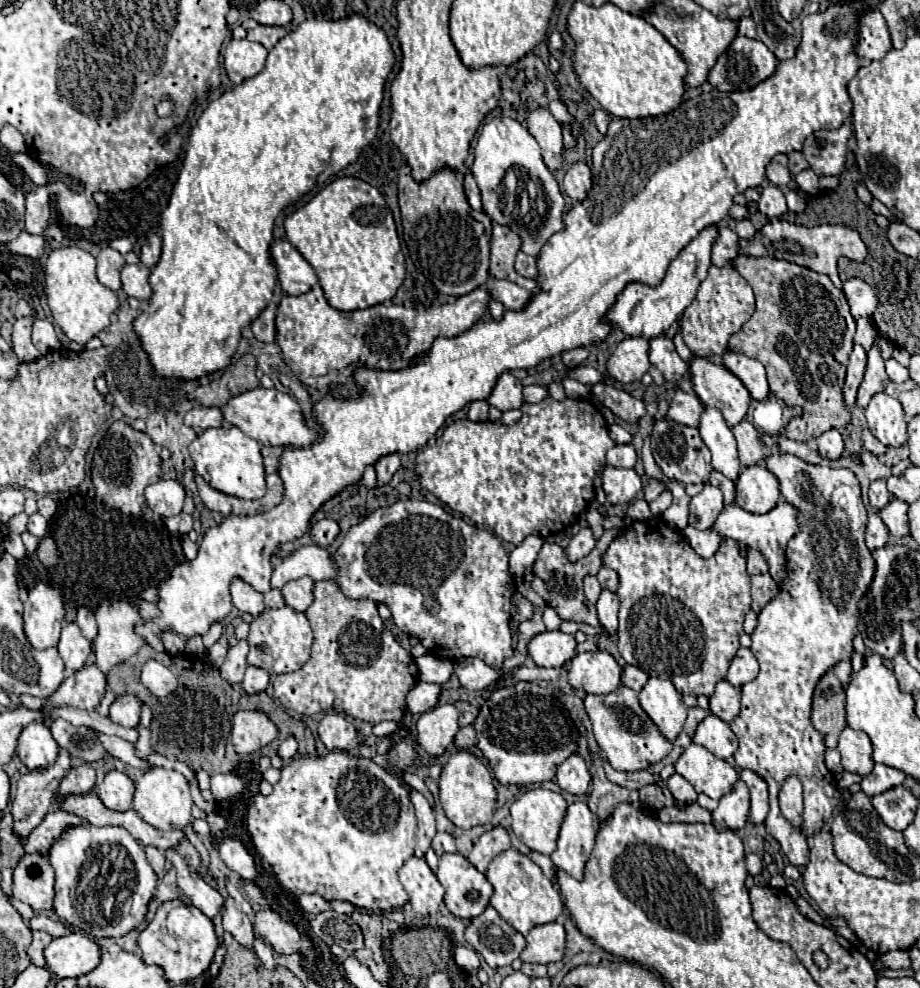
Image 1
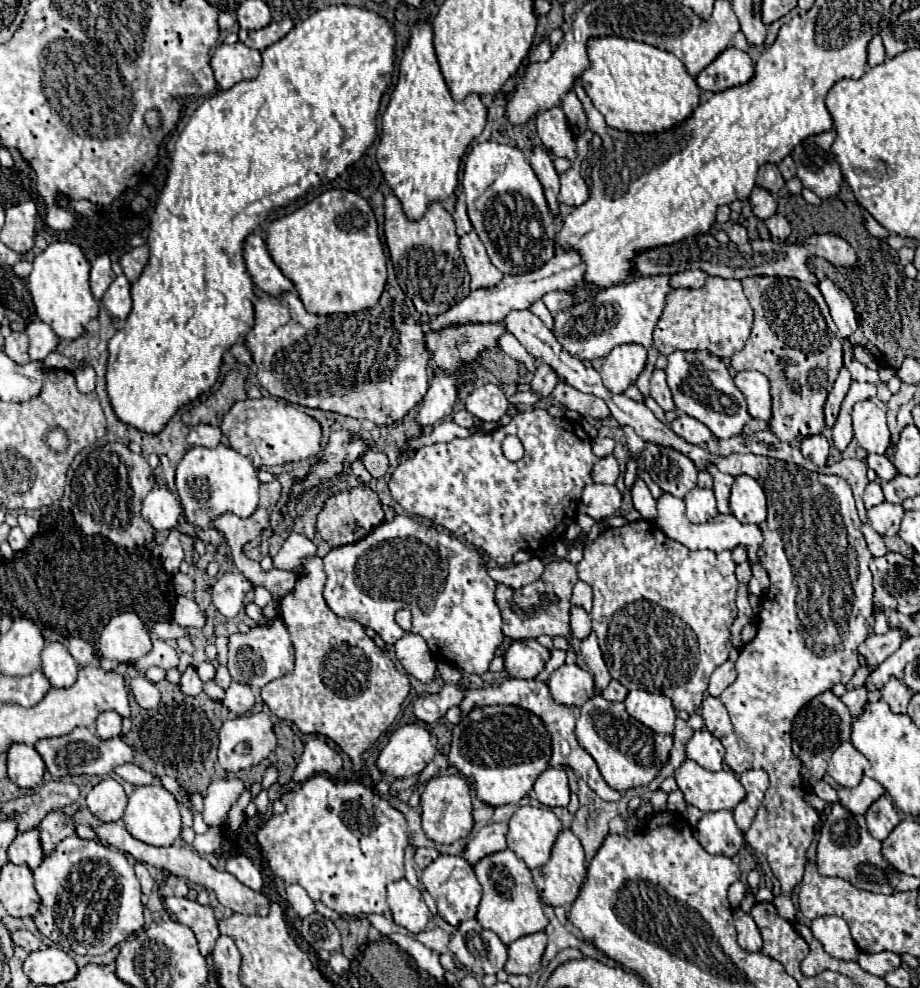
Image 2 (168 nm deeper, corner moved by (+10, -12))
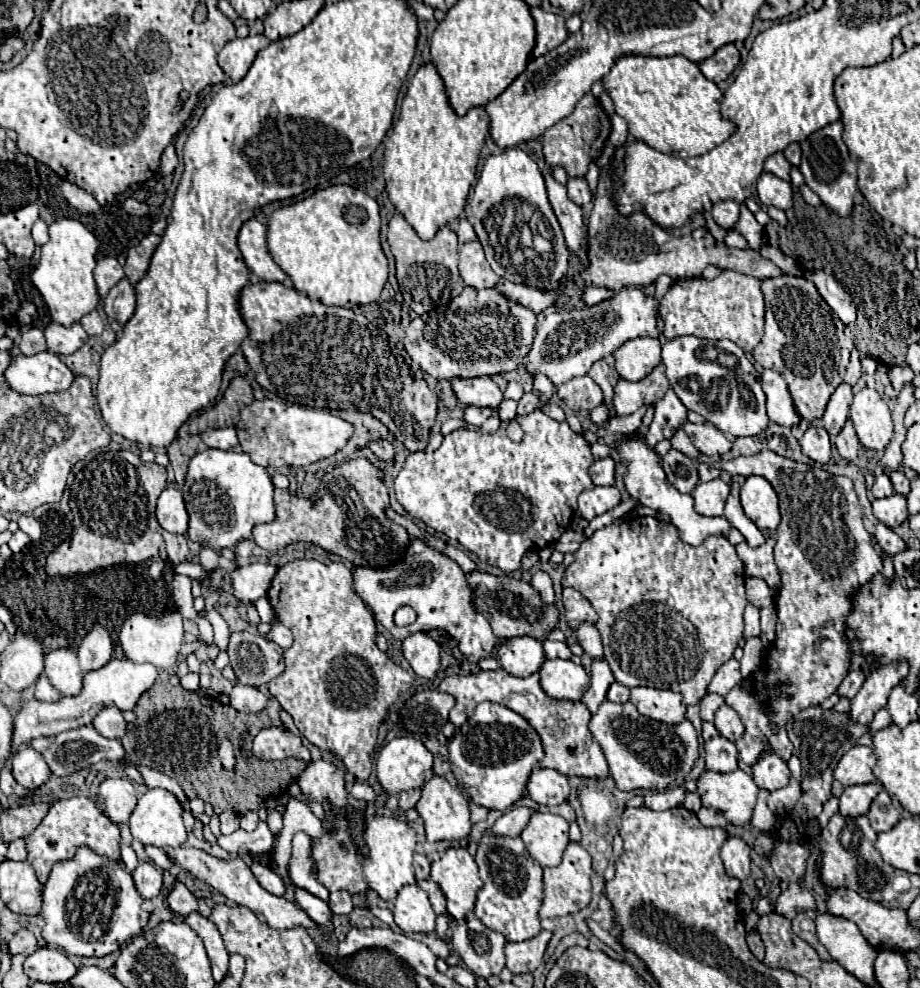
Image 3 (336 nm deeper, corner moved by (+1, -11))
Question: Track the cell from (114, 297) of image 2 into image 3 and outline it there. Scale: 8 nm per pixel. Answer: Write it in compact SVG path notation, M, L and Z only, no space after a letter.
M123 277L111 291L109 295L105 297L105 305L103 305L105 313L109 319L115 319L119 321L121 325L125 325L133 311L135 311L135 291L129 283L127 277Z

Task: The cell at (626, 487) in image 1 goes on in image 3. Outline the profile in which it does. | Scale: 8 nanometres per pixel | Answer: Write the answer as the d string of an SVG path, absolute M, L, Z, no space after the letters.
M593 487L591 491L583 491L577 499L576 515L591 521L601 513L619 505L621 493L615 487Z

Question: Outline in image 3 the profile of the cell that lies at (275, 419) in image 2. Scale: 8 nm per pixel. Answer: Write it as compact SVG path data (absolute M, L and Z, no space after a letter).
M273 399L253 401L251 405L243 407L241 419L235 427L243 451L257 465L269 469L279 469L285 465L307 467L315 461L331 457L347 445L355 431L355 427L349 421L331 415L325 408L295 405Z

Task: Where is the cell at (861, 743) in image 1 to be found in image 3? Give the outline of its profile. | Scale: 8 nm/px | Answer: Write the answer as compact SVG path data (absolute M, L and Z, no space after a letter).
M853 747L849 749L837 769L835 769L835 779L843 785L861 785L861 783L873 783L875 775L873 775L873 763L875 763L875 753L871 747Z

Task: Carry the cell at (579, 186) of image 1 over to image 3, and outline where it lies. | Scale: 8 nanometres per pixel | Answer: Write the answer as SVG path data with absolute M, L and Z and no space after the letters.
M577 177L577 179L569 179L567 181L567 195L573 203L577 203L579 207L591 203L591 191L589 191L589 185L583 177Z

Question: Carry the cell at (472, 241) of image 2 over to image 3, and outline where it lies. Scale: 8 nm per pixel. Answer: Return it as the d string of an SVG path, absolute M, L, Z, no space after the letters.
M479 241L465 243L459 249L459 275L465 285L471 285L475 289L493 287L499 281L483 255L483 247Z

